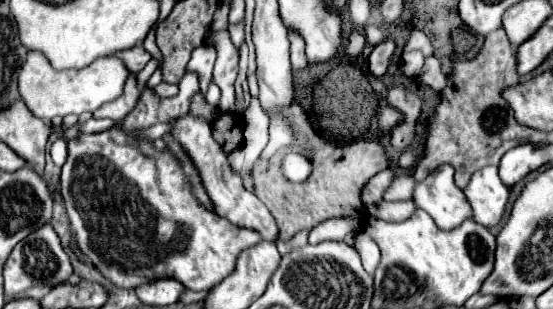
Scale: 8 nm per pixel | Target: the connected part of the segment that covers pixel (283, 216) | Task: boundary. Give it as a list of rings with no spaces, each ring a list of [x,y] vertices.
[[[298,104],[290,106],[290,110],[286,110],[286,114],[290,114],[290,122],[294,122],[294,130],[298,130],[298,134],[302,134],[302,138],[306,138],[306,142],[310,142],[310,148],[312,148],[310,176],[298,184],[288,182],[282,176],[282,166],[280,166],[282,158],[290,152],[300,152],[298,146],[290,146],[290,150],[278,150],[278,154],[274,154],[272,158],[268,158],[268,160],[260,158],[252,166],[254,194],[274,214],[274,218],[280,226],[280,238],[284,242],[288,242],[296,232],[300,232],[304,228],[314,228],[322,220],[328,220],[328,218],[356,218],[356,220],[364,222],[366,212],[364,212],[364,204],[360,200],[360,192],[374,174],[388,168],[388,158],[386,158],[384,148],[372,140],[358,140],[348,146],[338,146],[334,142],[320,138],[318,132],[312,128],[308,114]]]

